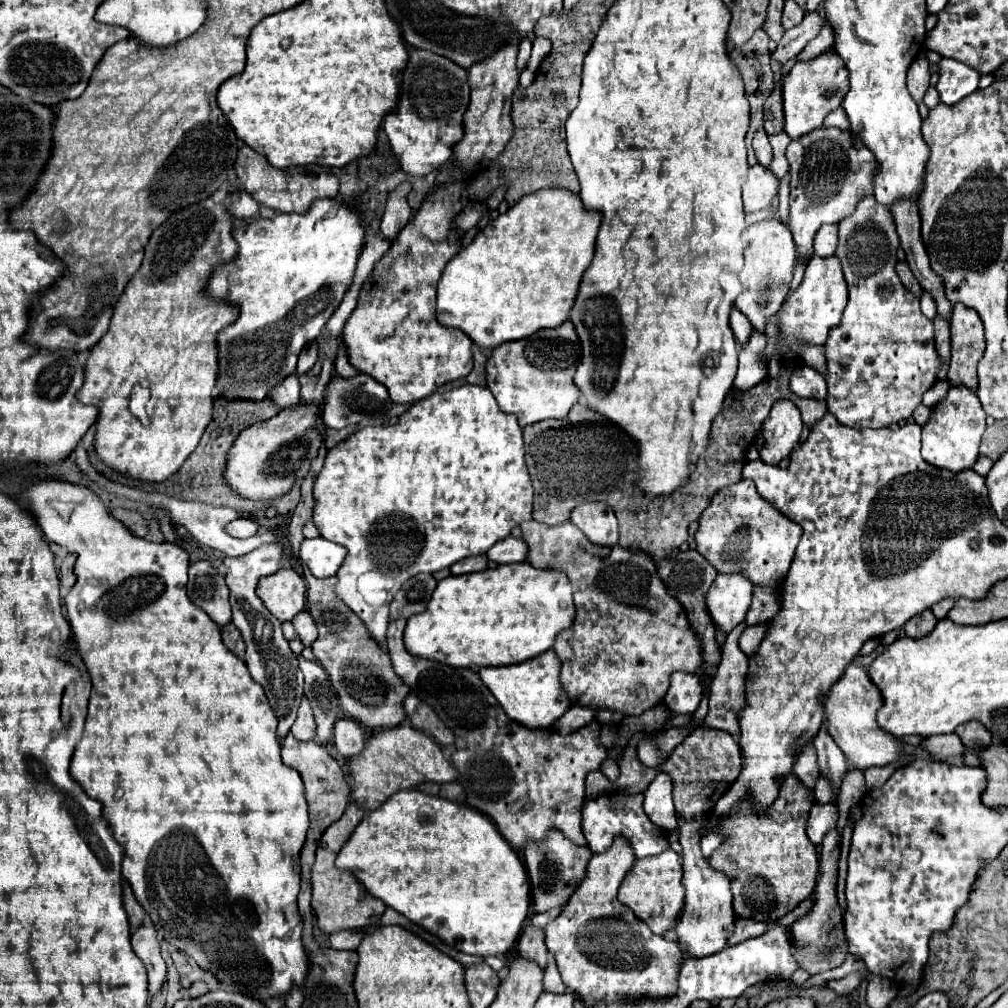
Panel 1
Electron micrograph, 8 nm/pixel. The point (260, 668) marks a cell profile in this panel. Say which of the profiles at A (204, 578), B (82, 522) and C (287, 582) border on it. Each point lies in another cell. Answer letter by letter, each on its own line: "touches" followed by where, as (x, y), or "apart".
A: touches (228, 596)
B: touches (266, 699)
C: touches (260, 598)

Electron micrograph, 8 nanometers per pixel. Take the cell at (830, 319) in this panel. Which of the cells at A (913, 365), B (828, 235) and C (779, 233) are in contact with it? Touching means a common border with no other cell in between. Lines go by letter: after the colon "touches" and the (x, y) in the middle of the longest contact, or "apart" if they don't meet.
A: touches (847, 297)
B: touches (823, 256)
C: touches (775, 314)

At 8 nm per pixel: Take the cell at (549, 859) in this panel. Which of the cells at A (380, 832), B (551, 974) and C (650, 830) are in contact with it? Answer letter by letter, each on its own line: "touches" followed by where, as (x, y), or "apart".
A: touches (528, 880)
B: apart
C: touches (590, 848)

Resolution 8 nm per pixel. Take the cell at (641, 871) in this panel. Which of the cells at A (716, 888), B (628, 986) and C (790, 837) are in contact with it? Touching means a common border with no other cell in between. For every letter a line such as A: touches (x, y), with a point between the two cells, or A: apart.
A: touches (684, 891)
B: touches (632, 910)
C: apart

